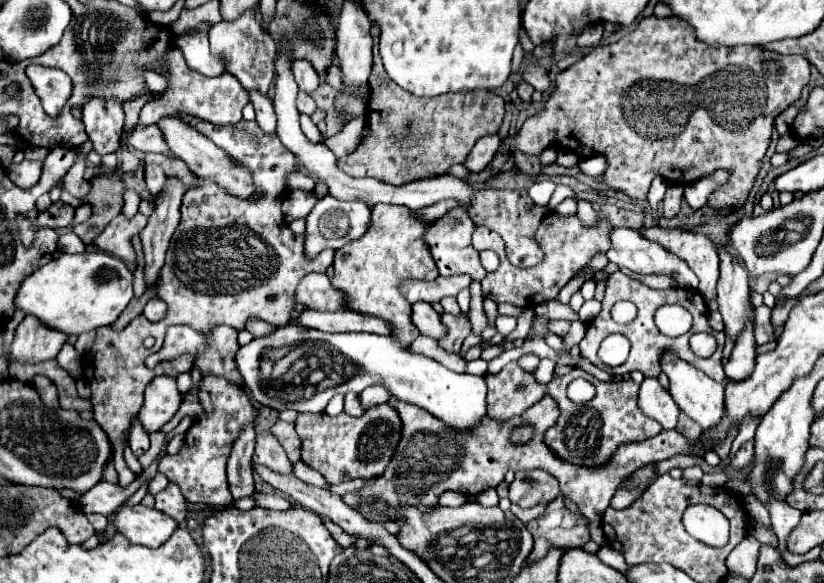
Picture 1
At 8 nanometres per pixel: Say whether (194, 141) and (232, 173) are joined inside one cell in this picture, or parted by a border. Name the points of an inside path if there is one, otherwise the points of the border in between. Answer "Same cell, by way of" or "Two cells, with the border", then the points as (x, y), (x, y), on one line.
Same cell, by way of (216, 159)

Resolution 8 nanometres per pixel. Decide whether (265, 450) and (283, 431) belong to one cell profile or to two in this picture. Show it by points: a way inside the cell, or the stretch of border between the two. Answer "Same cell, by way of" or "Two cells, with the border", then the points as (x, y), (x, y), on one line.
Two cells, with the border (271, 431), (271, 434), (277, 438), (279, 444), (285, 449), (289, 460), (294, 463)

